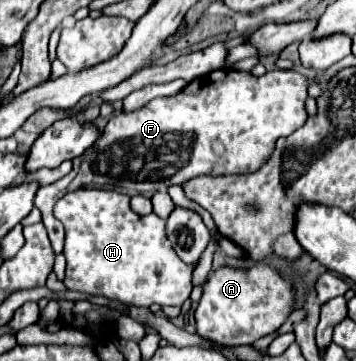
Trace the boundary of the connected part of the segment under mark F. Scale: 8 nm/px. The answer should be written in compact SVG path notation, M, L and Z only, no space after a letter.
M219 69L191 81L183 91L179 91L173 97L151 99L151 103L147 103L147 107L141 107L139 111L121 111L119 115L111 117L103 131L103 139L99 139L99 143L93 145L95 149L91 147L89 151L85 151L85 155L75 157L69 175L51 185L43 185L35 195L35 207L43 215L43 225L47 227L55 255L63 251L65 230L61 221L55 219L53 207L63 195L83 185L89 185L91 181L95 185L111 183L111 187L119 191L155 193L165 191L171 185L181 185L199 175L233 175L257 171L271 155L275 141L279 137L291 135L307 121L305 99L307 79L301 73L267 71L263 77L255 77L251 73L241 73L235 69Z

